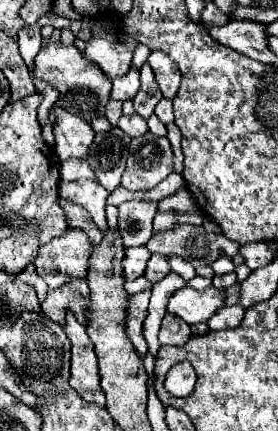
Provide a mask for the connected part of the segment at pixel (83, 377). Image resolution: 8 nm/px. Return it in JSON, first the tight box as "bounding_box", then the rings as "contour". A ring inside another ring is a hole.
{"bounding_box":[65,313,105,407],"contour":[[[73,313],[67,315],[65,333],[69,335],[73,349],[71,349],[71,379],[69,385],[79,393],[79,397],[87,403],[95,403],[105,407],[105,395],[99,385],[97,373],[97,359],[93,341],[89,339],[85,325],[81,325]]]}

